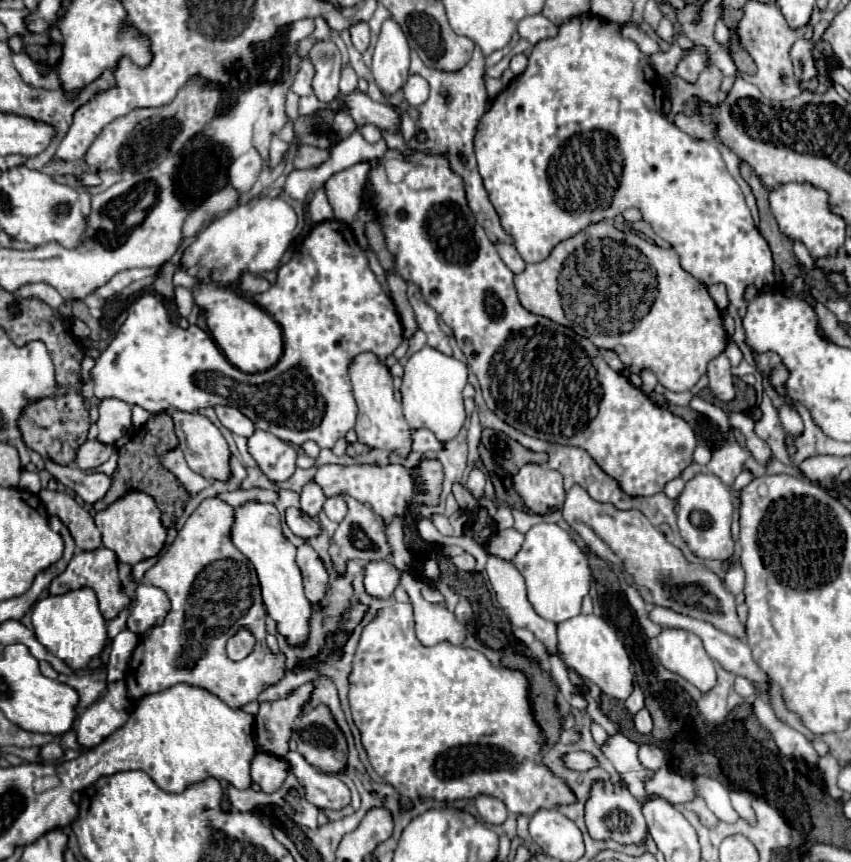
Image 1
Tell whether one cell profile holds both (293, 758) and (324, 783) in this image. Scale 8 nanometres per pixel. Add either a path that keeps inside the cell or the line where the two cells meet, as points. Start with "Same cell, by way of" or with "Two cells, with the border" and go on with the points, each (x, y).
Same cell, by way of (308, 771)

